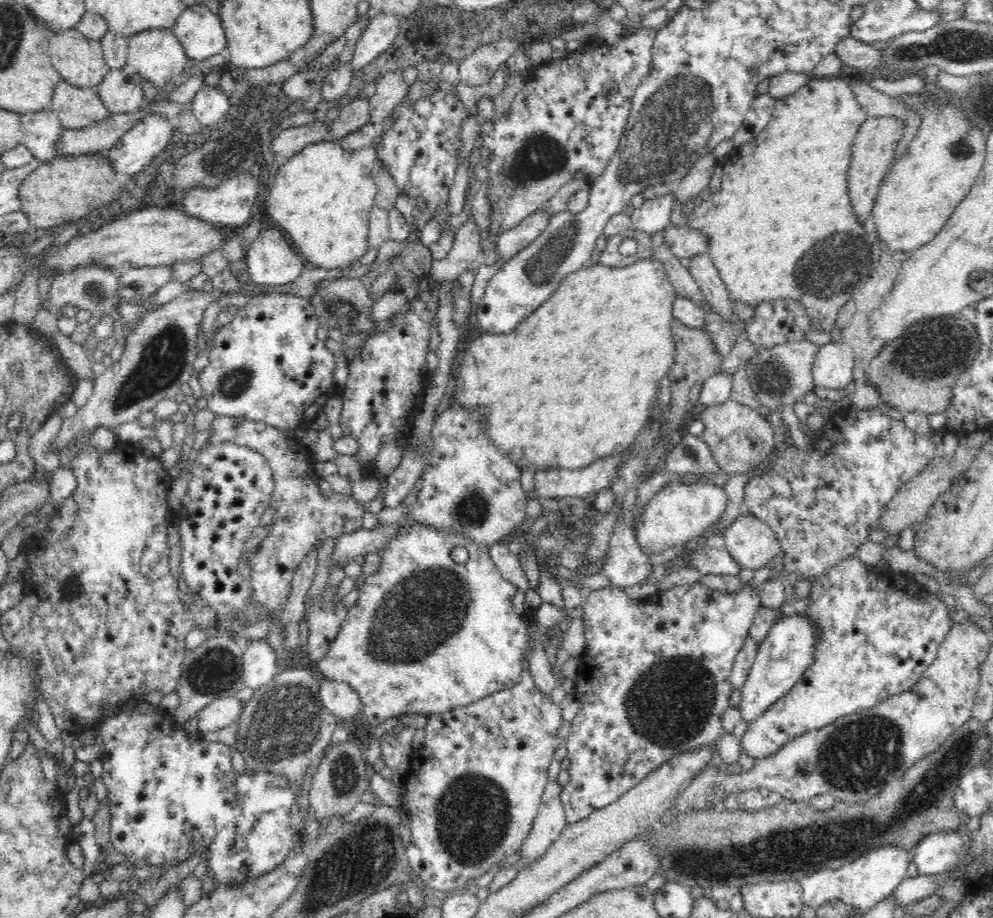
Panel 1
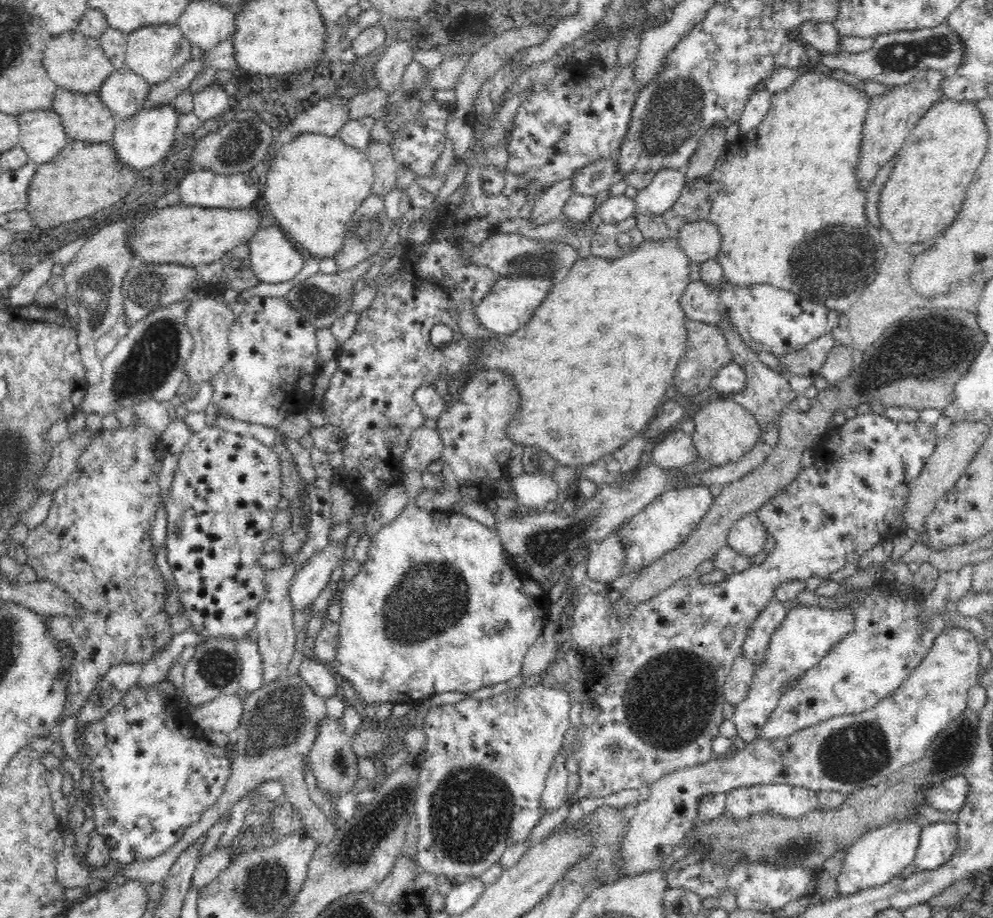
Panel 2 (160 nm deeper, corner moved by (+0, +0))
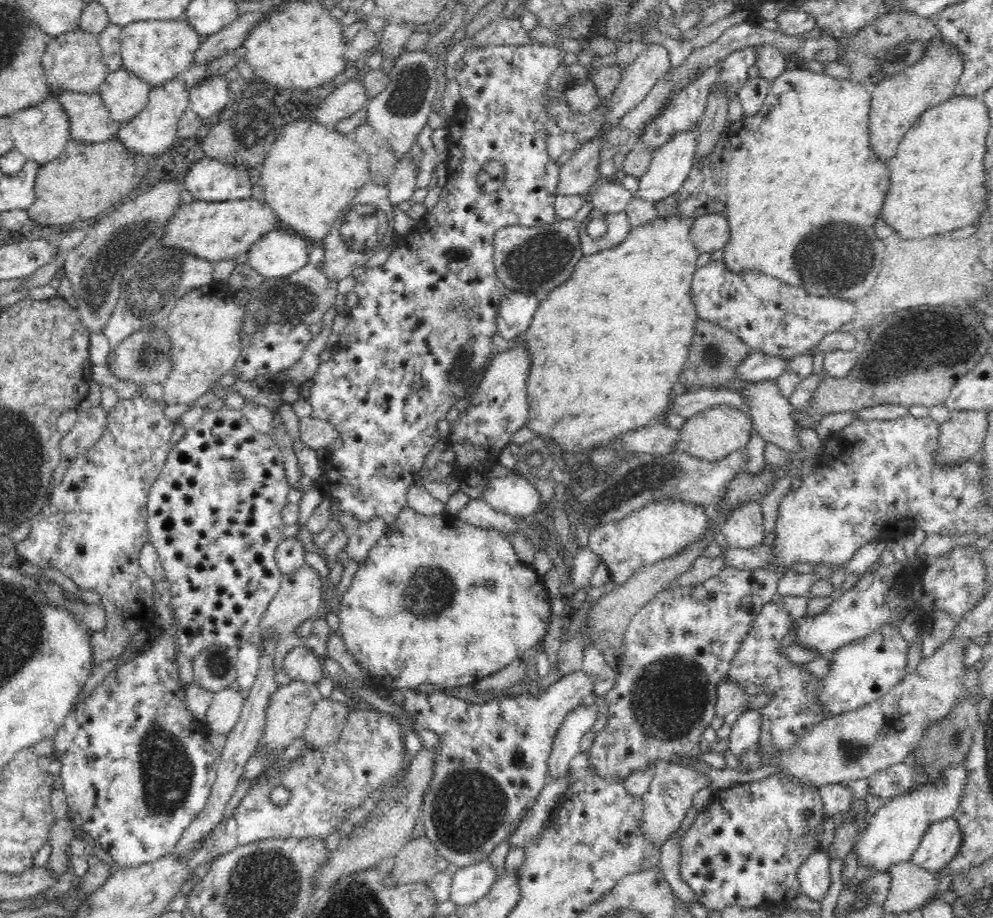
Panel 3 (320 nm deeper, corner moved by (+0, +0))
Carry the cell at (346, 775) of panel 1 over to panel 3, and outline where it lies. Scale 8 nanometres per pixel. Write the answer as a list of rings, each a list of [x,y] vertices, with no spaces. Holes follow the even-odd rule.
[[[322,697],[314,705],[303,734],[308,746],[321,749],[336,742],[350,711],[346,703]]]

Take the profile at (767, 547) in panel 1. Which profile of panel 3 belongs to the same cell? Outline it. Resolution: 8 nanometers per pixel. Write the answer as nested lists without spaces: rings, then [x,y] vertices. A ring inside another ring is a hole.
[[[750,501],[734,509],[731,515],[719,525],[731,548],[748,549],[761,545],[765,540],[760,502]]]

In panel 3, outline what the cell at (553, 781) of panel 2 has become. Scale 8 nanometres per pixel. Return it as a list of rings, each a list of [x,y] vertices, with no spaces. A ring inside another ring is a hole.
[[[595,703],[590,706],[578,705],[573,708],[561,722],[555,734],[548,768],[549,777],[563,777],[568,775],[572,759],[585,747],[585,737],[590,728],[596,723],[598,711]]]

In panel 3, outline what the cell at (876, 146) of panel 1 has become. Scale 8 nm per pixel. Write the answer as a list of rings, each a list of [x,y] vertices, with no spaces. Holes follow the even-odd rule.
[[[933,38],[928,41],[932,41],[932,43],[926,49],[922,60],[916,62],[914,66],[906,68],[904,72],[884,80],[878,86],[871,87],[870,144],[882,160],[894,158],[900,140],[906,136],[926,109],[955,97],[955,89],[963,74],[965,61],[958,49],[950,46],[950,43],[943,38],[941,43],[933,42]]]

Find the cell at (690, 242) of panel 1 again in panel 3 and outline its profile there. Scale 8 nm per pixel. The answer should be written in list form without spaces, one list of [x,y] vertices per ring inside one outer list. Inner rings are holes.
[[[722,213],[704,215],[694,220],[691,235],[699,254],[713,253],[725,248],[730,238],[730,225]]]

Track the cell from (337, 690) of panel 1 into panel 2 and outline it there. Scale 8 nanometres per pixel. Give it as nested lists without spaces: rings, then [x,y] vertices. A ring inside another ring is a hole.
[[[305,657],[300,667],[299,676],[306,685],[310,686],[320,697],[341,696],[340,679],[330,669],[316,658],[309,659]]]

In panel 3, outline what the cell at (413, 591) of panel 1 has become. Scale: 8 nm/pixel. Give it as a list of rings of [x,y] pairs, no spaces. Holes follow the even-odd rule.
[[[408,506],[402,508],[402,512],[398,512],[394,531],[386,532],[378,545],[372,548],[367,558],[359,564],[352,585],[341,600],[338,615],[339,633],[346,644],[346,649],[354,657],[356,663],[371,677],[371,688],[384,687],[388,689],[390,696],[390,692],[394,689],[414,690],[422,684],[436,685],[443,689],[465,687],[468,684],[474,686],[486,676],[502,671],[514,659],[520,659],[528,648],[543,642],[550,626],[551,597],[542,577],[534,572],[530,565],[523,564],[519,560],[510,541],[509,536],[499,532],[498,529],[485,529],[448,513],[422,514]]]

